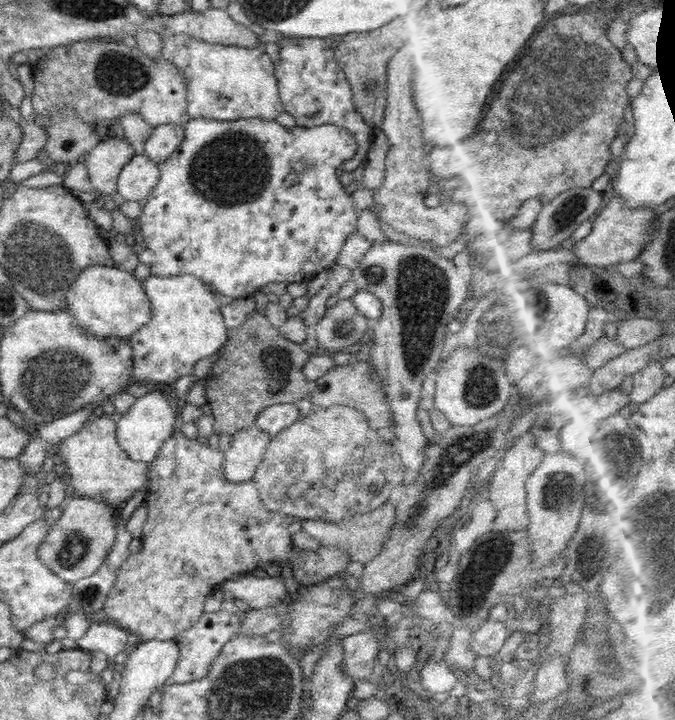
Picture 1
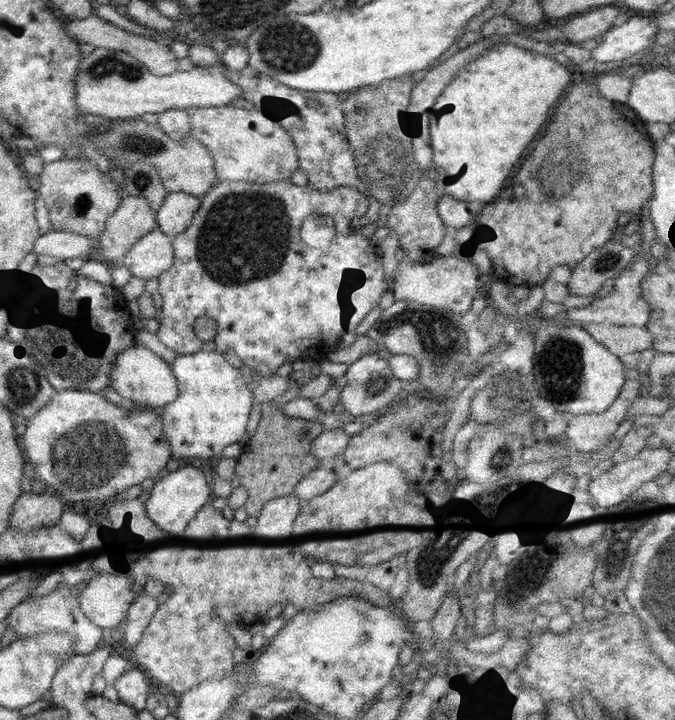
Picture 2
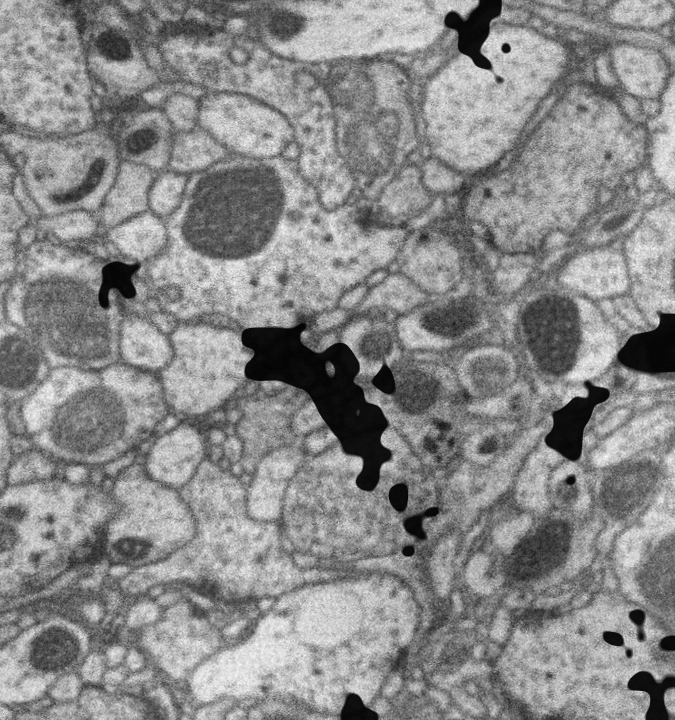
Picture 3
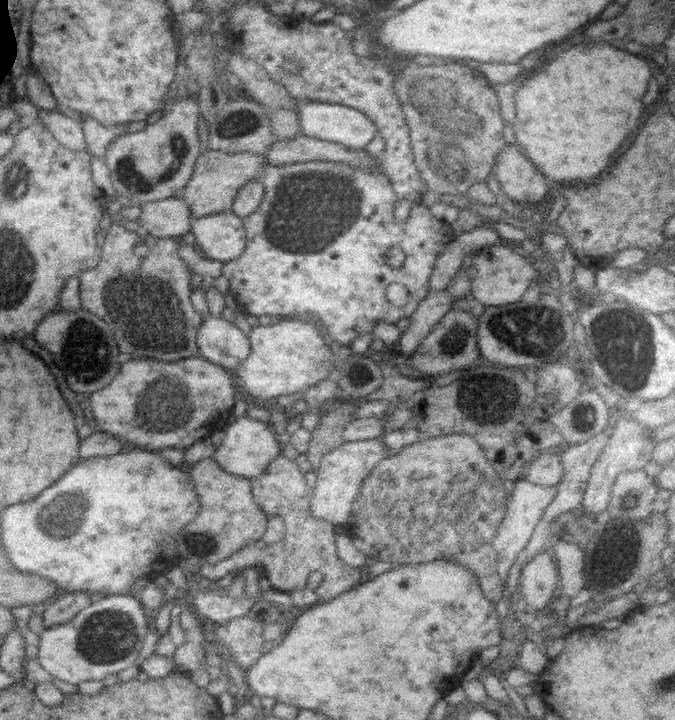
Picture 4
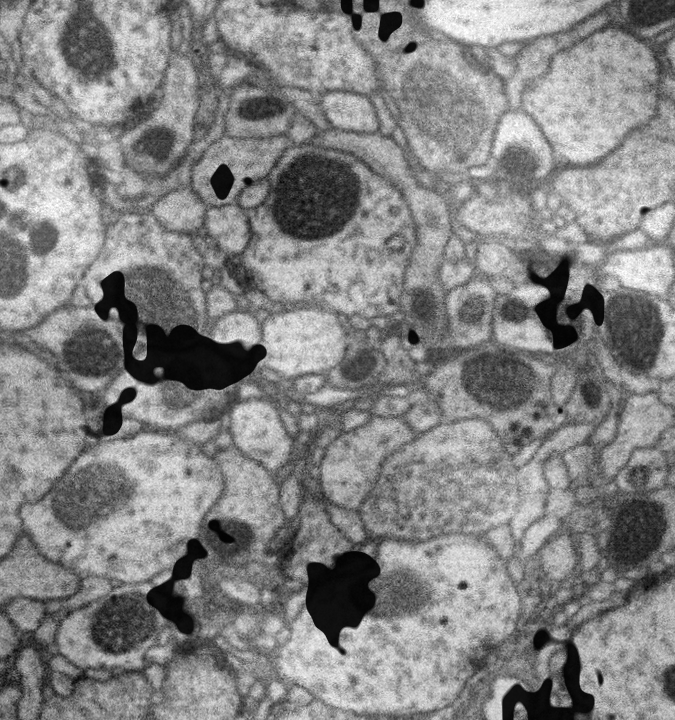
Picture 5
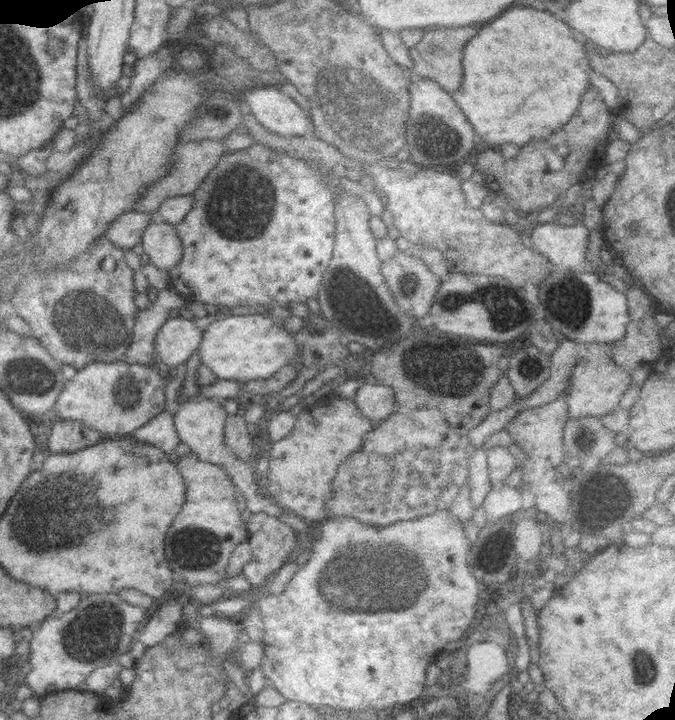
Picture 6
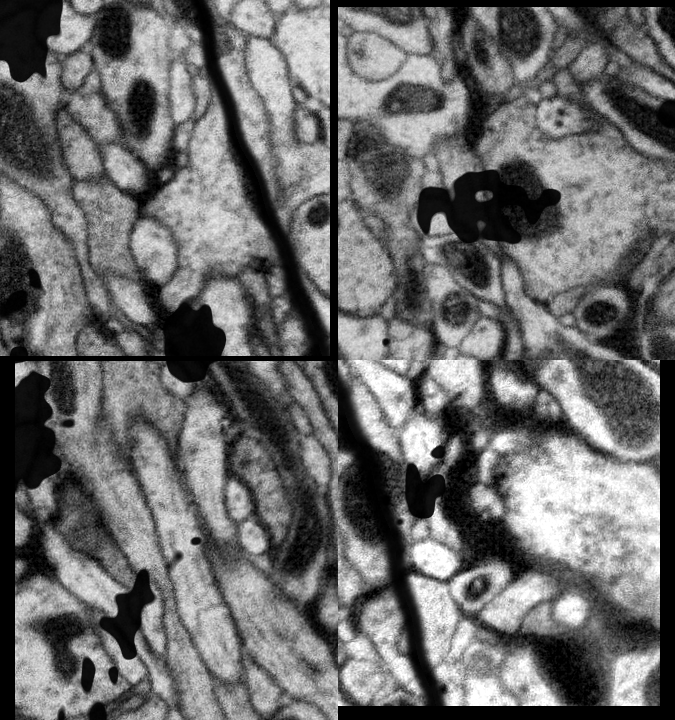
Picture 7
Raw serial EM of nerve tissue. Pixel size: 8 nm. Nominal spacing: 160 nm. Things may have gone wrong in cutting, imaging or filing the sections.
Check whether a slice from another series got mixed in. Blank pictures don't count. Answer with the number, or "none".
7

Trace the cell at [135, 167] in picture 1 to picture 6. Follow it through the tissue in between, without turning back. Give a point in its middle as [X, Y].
[160, 242]

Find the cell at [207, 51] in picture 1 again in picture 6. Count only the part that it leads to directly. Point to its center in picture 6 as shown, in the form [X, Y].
[273, 108]

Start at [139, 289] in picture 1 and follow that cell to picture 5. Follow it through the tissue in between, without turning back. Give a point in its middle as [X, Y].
[237, 335]

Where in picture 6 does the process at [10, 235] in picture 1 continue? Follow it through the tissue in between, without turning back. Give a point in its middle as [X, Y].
[82, 315]

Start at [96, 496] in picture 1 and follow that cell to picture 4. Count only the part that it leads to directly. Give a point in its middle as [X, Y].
[230, 519]

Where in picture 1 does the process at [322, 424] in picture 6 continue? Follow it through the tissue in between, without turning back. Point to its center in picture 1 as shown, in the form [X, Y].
[249, 446]

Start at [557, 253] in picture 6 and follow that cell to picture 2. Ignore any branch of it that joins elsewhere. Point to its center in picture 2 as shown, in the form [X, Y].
[625, 306]

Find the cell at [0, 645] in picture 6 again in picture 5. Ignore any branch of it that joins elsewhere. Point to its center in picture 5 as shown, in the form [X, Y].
[26, 613]

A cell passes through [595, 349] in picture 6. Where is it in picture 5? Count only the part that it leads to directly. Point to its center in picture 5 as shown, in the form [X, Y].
[643, 419]

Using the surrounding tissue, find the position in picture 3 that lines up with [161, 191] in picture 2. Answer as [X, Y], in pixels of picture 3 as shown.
[146, 167]

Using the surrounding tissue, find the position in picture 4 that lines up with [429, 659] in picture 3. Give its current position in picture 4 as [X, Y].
[475, 668]

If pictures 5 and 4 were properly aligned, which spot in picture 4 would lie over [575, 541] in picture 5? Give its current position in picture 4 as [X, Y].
[570, 559]

